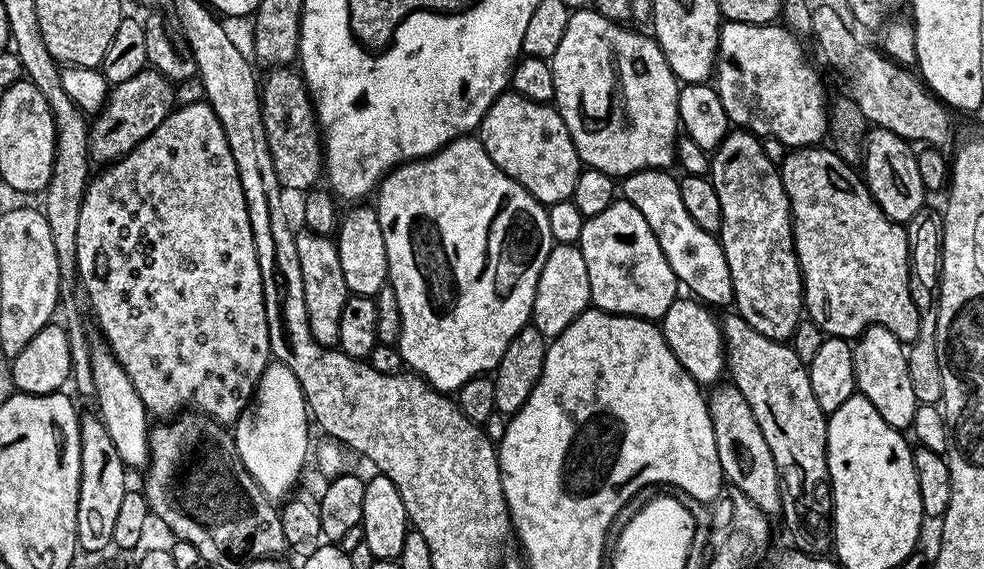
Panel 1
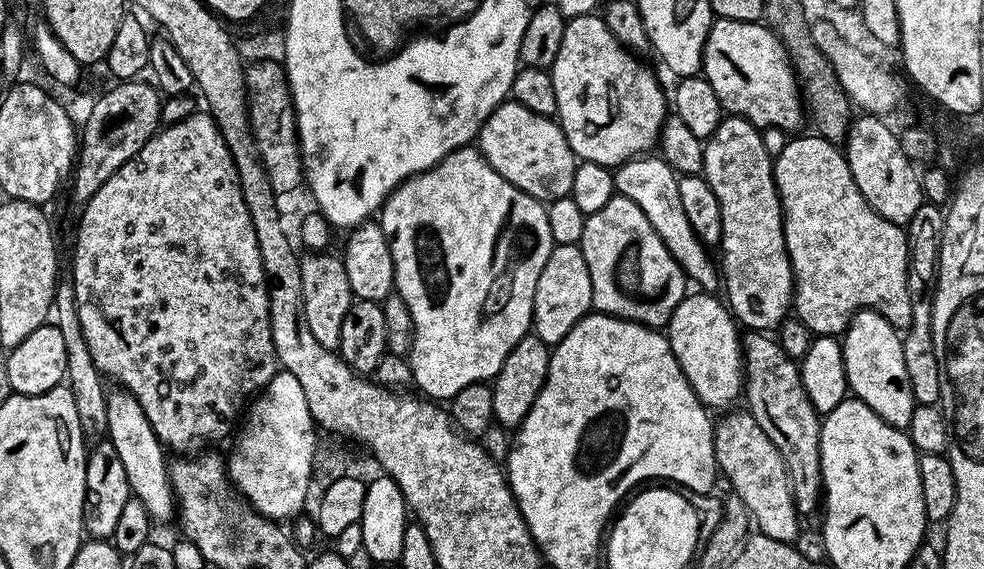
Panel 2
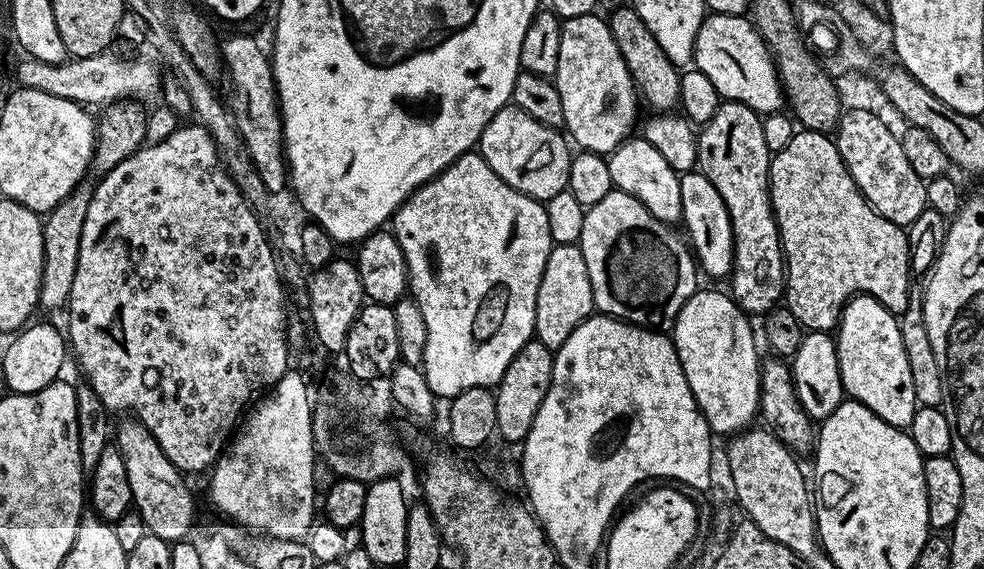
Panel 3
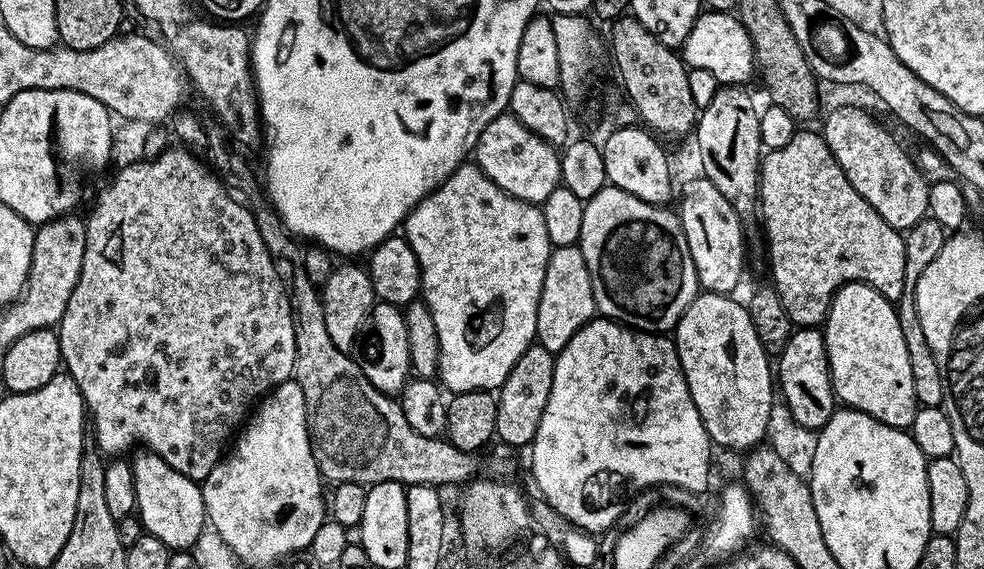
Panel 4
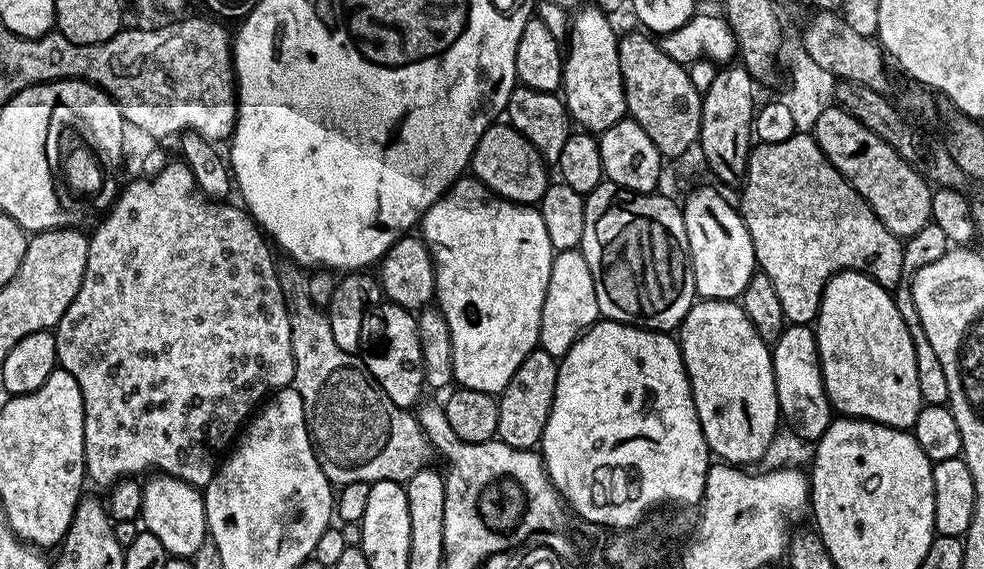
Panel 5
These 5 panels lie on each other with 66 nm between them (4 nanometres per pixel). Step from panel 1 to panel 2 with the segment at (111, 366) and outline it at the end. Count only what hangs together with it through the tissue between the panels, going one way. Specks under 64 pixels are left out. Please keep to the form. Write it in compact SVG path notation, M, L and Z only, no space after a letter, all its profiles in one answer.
M123 390L108 392L108 405L106 406L108 419L107 439L118 450L118 458L122 458L122 467L126 470L128 487L131 495L146 506L153 521L173 519L176 512L176 497L172 494L172 484L168 481L169 461L164 460L165 445L154 434L142 406L136 399Z

